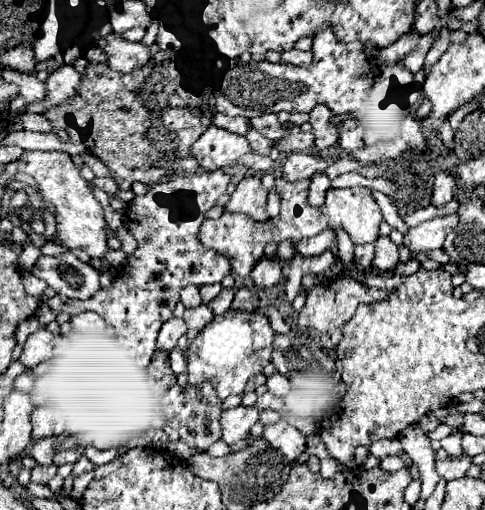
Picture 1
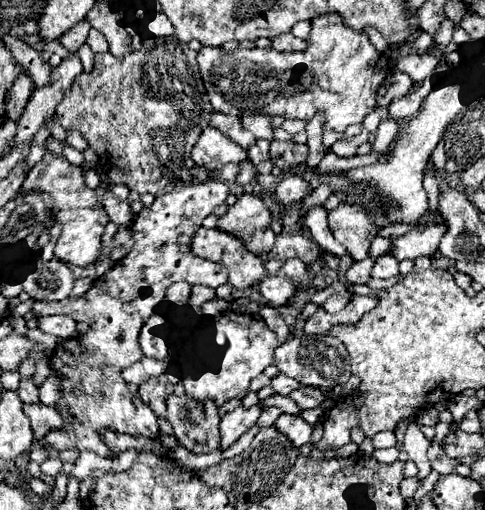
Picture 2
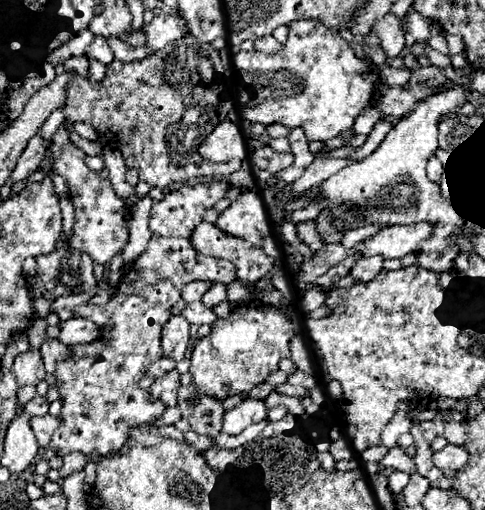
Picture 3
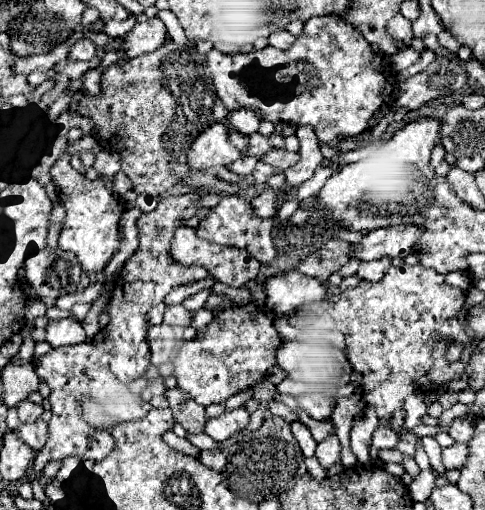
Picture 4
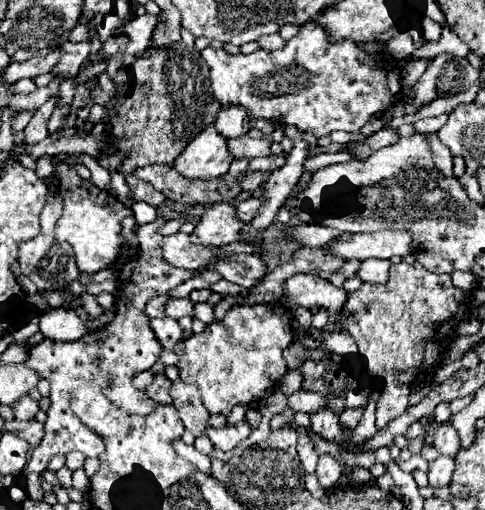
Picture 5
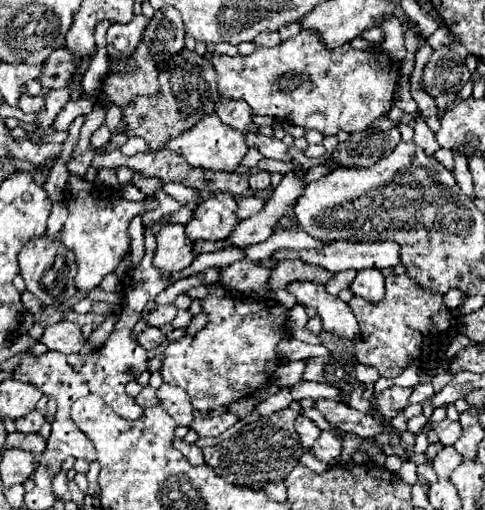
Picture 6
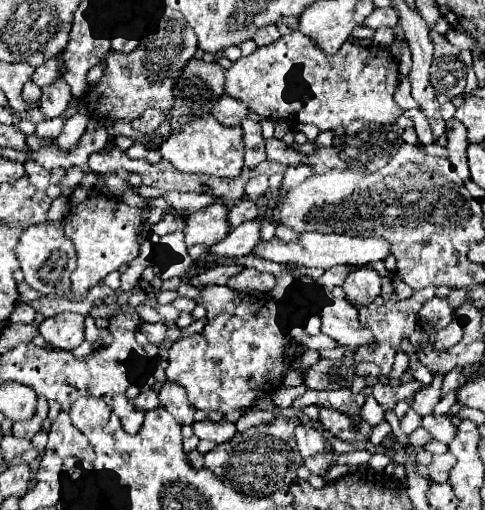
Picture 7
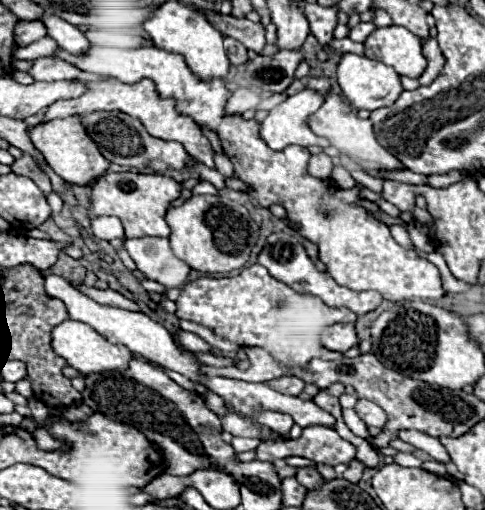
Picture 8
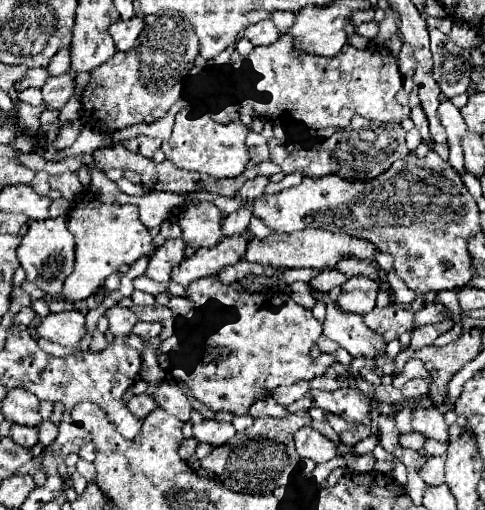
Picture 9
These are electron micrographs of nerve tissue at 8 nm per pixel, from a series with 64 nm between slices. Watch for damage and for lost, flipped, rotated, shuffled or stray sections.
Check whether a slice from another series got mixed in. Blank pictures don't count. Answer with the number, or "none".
8

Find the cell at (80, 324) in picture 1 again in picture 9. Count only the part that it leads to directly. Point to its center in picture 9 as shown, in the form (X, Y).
(68, 328)

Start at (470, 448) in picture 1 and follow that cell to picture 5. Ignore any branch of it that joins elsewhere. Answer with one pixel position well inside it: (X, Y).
(440, 474)

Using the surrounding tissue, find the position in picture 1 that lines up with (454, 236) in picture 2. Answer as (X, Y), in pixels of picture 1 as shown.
(459, 231)

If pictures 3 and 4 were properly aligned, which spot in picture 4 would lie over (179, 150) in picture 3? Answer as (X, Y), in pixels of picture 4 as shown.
(170, 153)

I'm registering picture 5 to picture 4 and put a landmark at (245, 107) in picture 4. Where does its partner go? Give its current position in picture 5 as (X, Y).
(237, 109)

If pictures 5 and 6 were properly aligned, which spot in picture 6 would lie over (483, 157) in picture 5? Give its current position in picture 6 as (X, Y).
(478, 155)

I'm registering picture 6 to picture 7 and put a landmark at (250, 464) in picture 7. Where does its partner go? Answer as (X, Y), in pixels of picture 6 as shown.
(248, 456)

